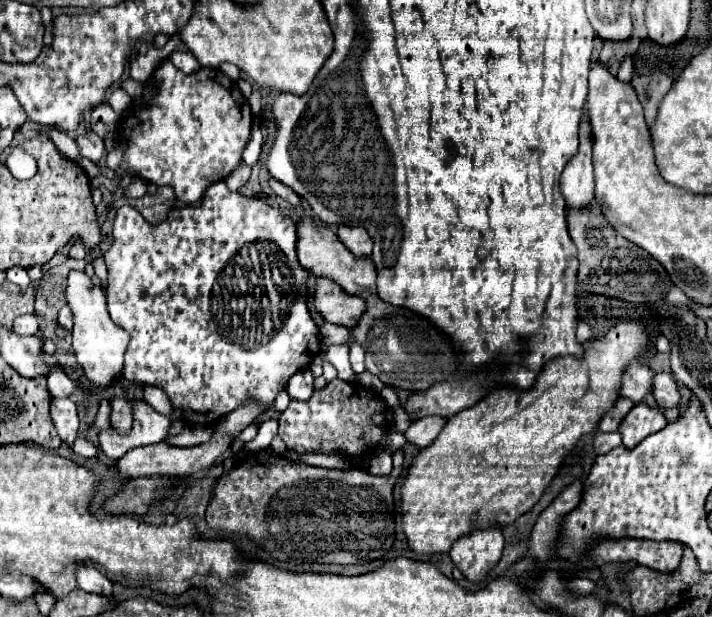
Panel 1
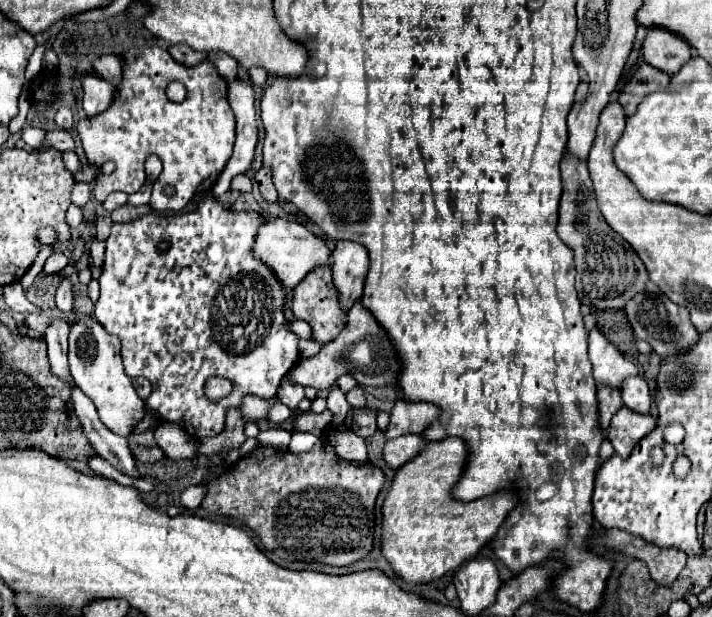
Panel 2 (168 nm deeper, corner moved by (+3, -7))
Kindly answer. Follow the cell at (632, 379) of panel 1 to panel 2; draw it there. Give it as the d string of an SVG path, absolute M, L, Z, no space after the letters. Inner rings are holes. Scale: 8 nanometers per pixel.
M597 328L589 332L589 358L593 364L593 378L611 388L621 388L621 382L627 376L637 376L637 366L631 360L625 360L625 356Z

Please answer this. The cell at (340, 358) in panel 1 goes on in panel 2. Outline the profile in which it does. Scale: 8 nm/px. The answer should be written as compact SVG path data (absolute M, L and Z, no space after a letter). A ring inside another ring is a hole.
M331 388L327 396L327 410L333 414L333 426L329 427L328 440L333 444L335 452L345 460L368 464L365 442L351 429L353 412L339 388Z

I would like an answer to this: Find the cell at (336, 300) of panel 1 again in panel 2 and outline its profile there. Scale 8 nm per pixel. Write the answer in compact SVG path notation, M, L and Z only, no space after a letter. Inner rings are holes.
M331 262L325 266L313 268L305 276L305 280L293 288L293 296L291 296L291 304L289 304L293 316L299 320L305 320L311 326L311 338L319 344L327 344L327 342L335 340L337 334L347 324L347 314L341 310L341 306L337 302L337 290L333 286L329 272L331 272Z

